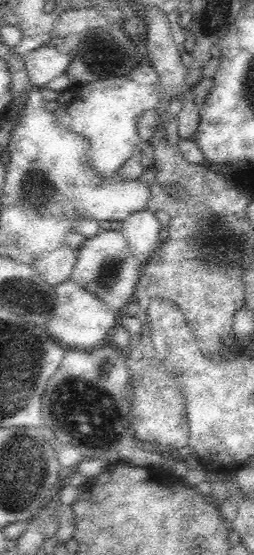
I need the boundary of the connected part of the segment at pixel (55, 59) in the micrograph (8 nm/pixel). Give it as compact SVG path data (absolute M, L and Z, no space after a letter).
M45 43L28 52L24 61L31 84L44 88L51 80L66 74L71 58L64 50Z

